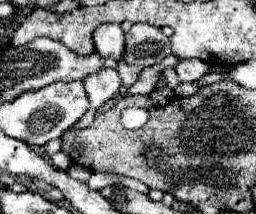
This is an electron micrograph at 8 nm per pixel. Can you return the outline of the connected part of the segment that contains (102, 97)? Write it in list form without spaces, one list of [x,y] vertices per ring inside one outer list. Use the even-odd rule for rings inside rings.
[[[107,67],[99,69],[97,73],[91,73],[91,75],[83,77],[81,81],[85,85],[85,91],[87,91],[87,97],[89,97],[91,107],[74,125],[77,129],[88,127],[94,119],[97,107],[101,107],[107,99],[115,97],[117,91],[119,91],[119,87],[121,87],[119,73],[115,69],[107,69]]]

